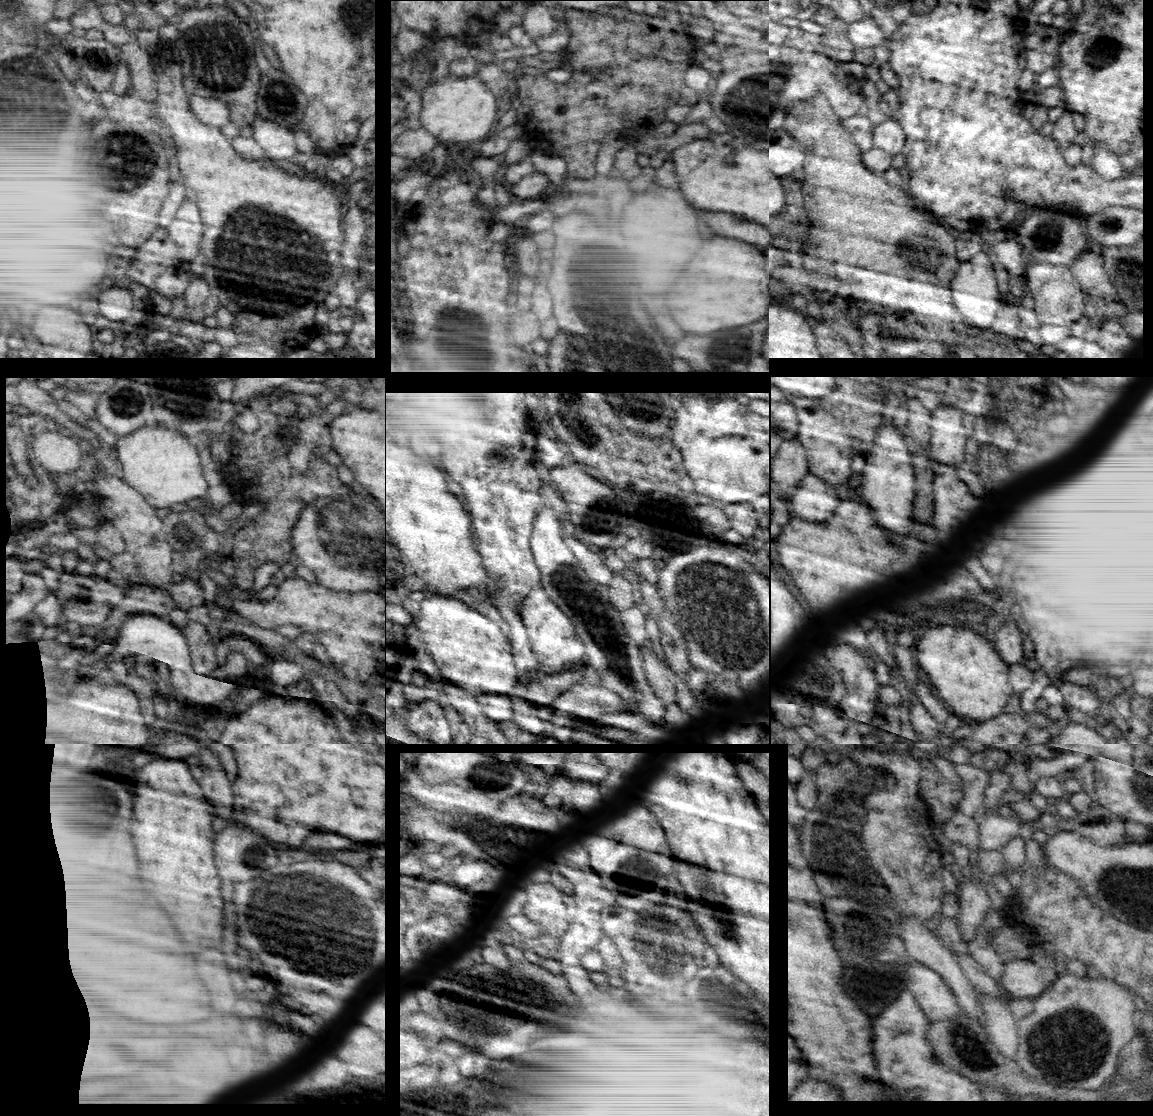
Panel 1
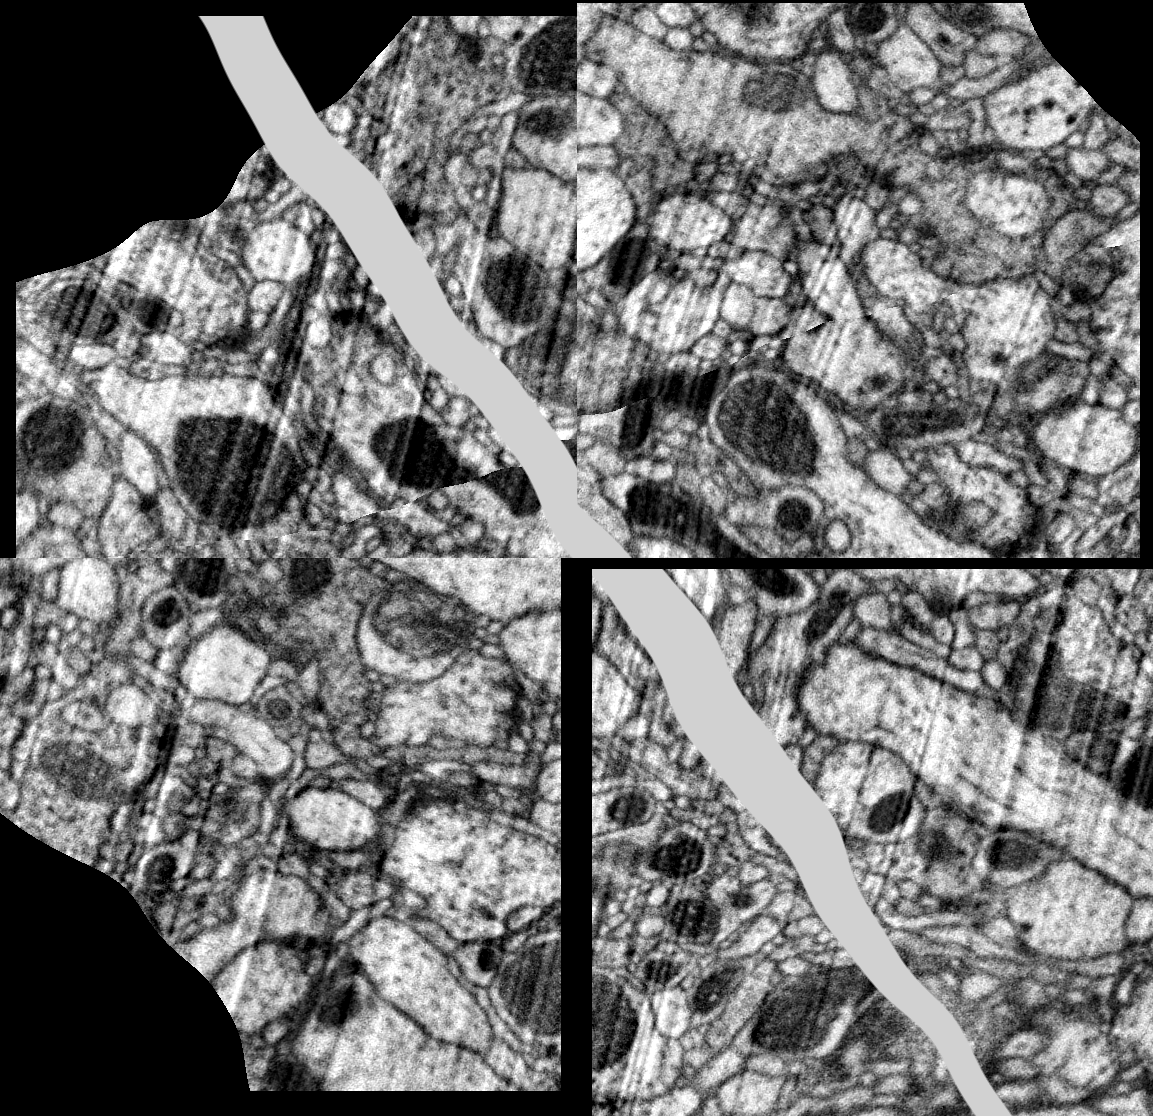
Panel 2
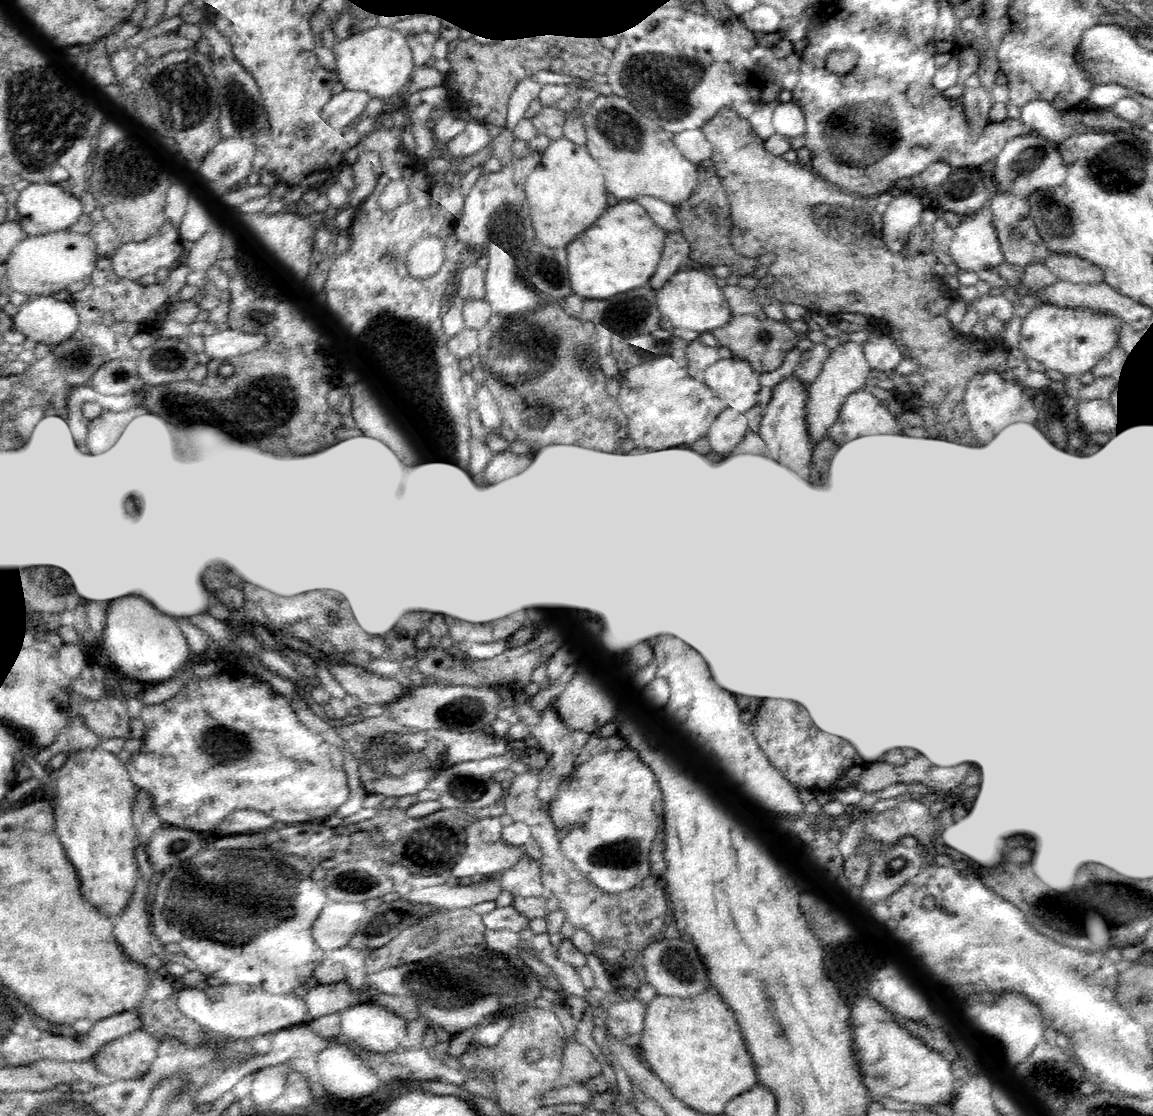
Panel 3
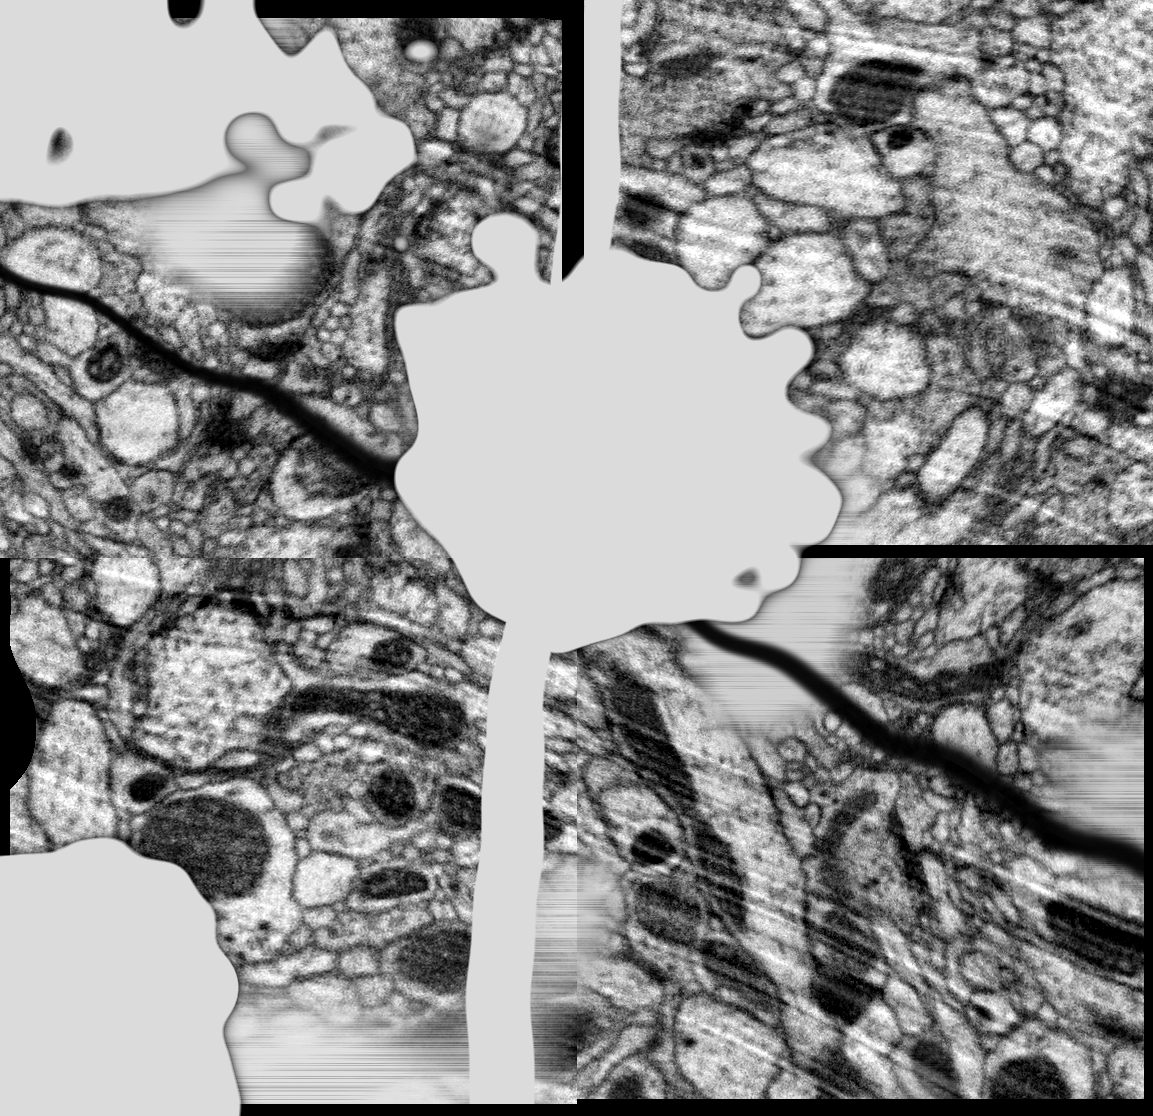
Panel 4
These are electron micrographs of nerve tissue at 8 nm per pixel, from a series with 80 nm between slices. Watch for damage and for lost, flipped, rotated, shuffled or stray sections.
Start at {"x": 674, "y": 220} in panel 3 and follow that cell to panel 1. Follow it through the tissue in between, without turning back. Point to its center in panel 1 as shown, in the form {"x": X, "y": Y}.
{"x": 733, "y": 226}

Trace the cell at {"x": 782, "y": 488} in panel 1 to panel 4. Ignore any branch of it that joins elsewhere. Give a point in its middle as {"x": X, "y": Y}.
{"x": 847, "y": 457}

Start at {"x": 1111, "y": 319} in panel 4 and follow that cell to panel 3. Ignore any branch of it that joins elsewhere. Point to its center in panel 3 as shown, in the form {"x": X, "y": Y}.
{"x": 904, "y": 212}

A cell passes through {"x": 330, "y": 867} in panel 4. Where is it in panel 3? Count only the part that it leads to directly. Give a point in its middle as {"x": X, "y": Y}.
{"x": 337, "y": 922}

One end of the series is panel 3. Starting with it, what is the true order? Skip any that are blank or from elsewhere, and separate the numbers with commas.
3, 2, 1, 4

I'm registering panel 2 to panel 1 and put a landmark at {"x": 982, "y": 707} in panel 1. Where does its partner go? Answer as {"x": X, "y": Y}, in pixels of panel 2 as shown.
{"x": 1111, "y": 452}

